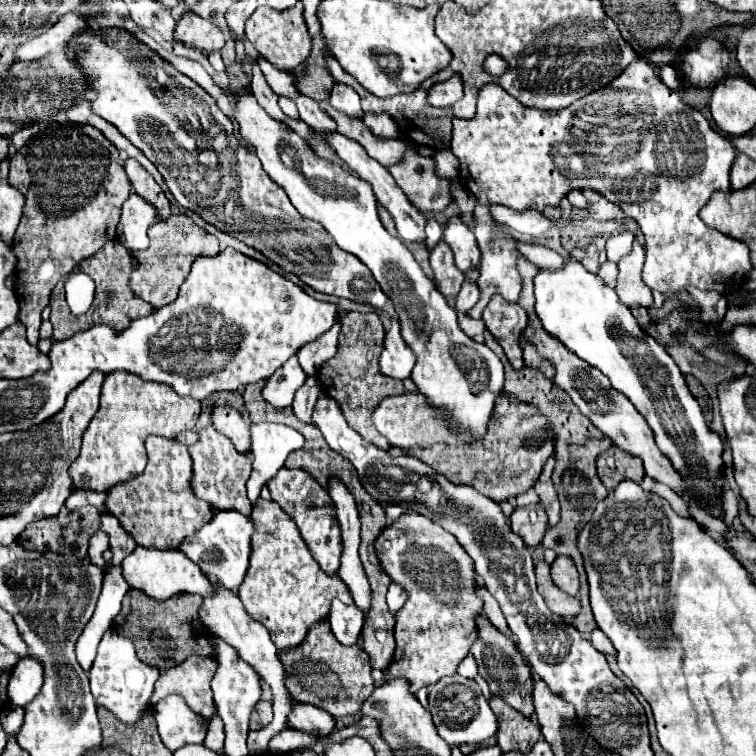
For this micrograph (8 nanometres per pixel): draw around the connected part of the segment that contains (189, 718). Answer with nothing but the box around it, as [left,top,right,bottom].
[152,694,207,752]

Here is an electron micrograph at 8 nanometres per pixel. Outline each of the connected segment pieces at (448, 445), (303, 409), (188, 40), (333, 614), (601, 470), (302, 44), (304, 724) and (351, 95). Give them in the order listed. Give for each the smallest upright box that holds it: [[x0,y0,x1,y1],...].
[[373,392,555,502],[295,376,321,424],[173,12,225,54],[329,600,365,646],[597,446,645,490],[245,2,311,70],[287,704,335,736],[329,84,363,118]]

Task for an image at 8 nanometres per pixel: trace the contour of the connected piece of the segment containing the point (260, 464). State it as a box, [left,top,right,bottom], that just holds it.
[247,424,303,506]

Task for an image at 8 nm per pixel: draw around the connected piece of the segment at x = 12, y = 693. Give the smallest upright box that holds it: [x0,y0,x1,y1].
[9,658,43,706]

